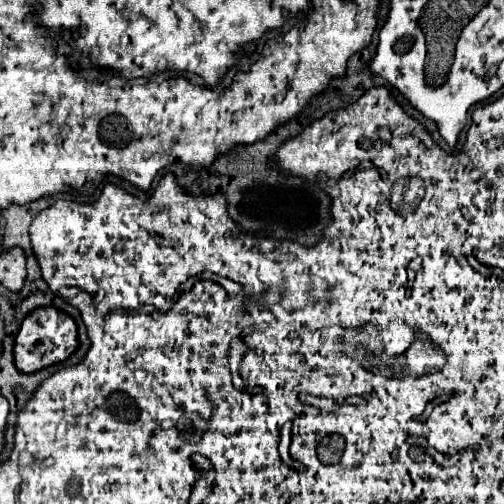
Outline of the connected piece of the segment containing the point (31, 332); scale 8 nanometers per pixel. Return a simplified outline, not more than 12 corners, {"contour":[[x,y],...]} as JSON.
{"contour":[[37,308],[21,324],[15,366],[33,374],[65,362],[79,340],[73,318]]}

